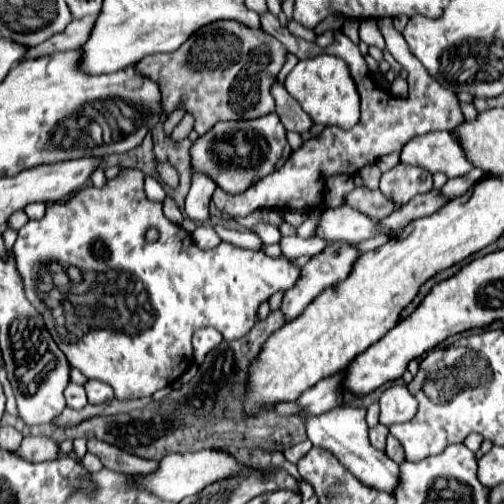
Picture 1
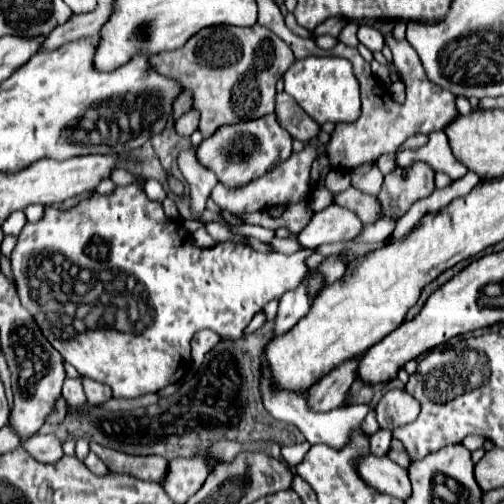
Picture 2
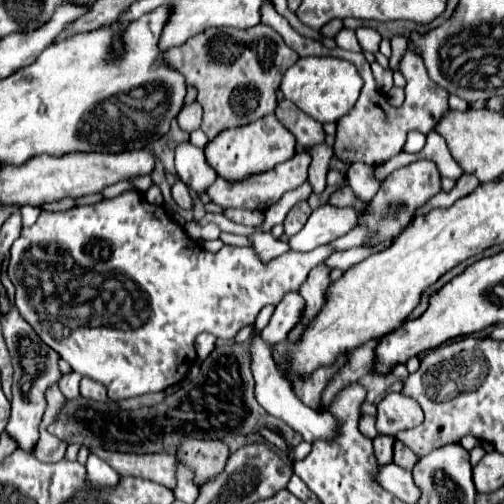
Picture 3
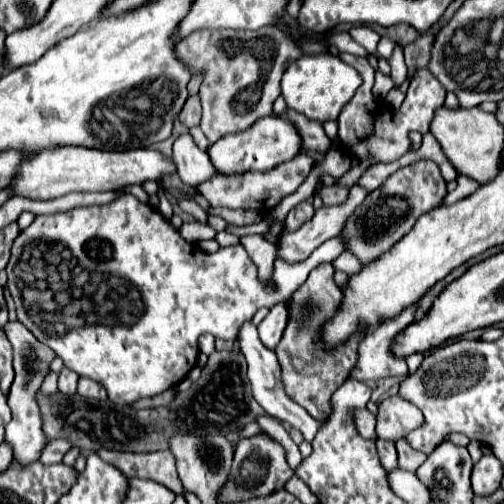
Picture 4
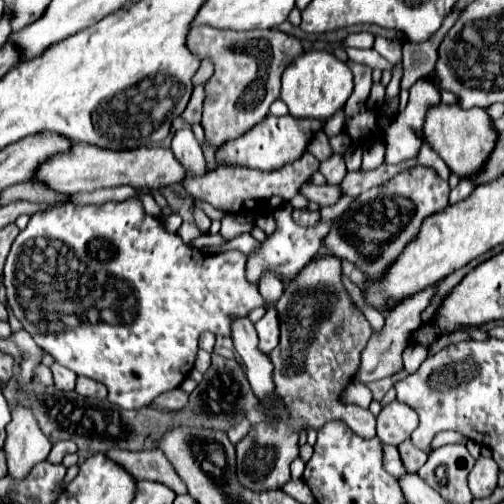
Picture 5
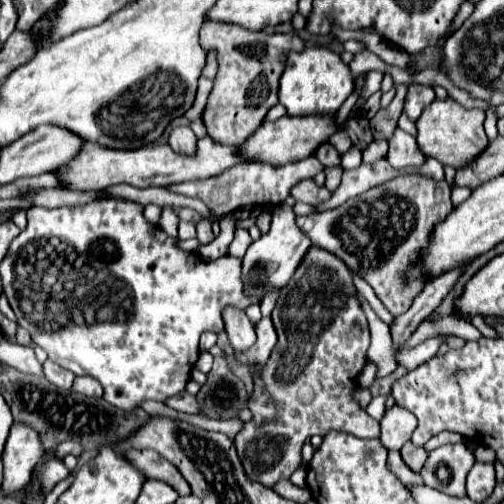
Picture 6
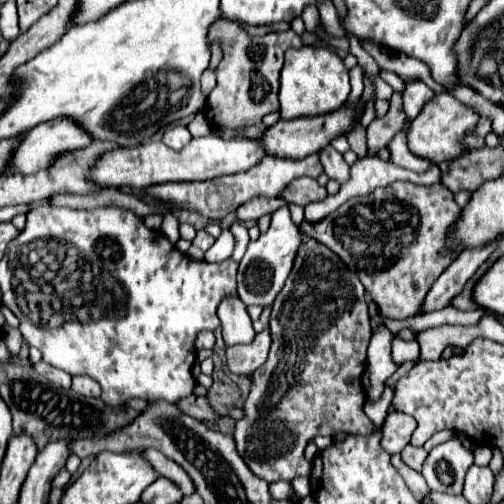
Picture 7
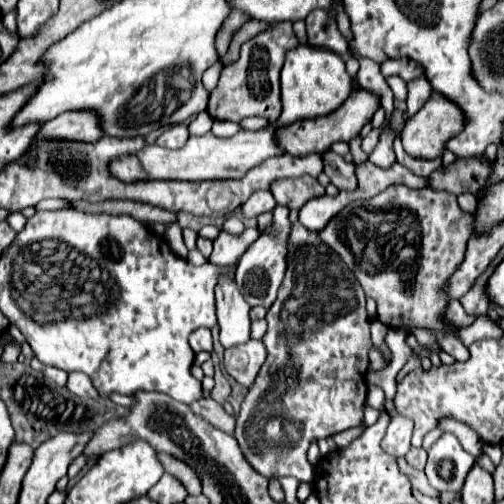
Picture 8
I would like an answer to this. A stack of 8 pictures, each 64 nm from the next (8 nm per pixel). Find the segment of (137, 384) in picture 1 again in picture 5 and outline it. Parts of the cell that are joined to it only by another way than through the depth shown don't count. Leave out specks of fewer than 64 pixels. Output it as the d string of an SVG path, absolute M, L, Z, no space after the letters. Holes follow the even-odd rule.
M130 198L124 202L106 202L102 206L64 204L64 206L54 206L46 212L32 214L28 226L18 234L18 238L14 240L12 250L6 258L4 286L8 292L8 304L14 312L14 316L22 322L24 330L30 332L34 342L44 352L48 352L54 358L54 362L70 368L78 376L88 376L92 380L102 382L108 388L108 400L112 400L112 404L126 408L126 410L140 410L140 408L148 406L156 396L178 388L186 380L186 376L194 368L194 360L198 354L198 336L202 332L210 330L212 334L230 336L230 324L234 318L246 316L250 310L264 306L264 298L260 296L258 288L246 282L246 256L242 252L232 250L232 252L220 252L220 254L202 254L200 250L186 246L178 234L166 232L158 218L148 216L142 208L142 202L136 198Z

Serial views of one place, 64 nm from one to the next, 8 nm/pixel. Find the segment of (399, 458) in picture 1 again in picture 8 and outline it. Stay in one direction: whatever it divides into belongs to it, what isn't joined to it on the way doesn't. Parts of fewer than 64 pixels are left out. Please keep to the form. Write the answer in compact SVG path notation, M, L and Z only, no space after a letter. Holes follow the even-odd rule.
M412 448L412 450L406 454L406 460L408 460L408 464L410 464L410 466L414 466L414 468L418 468L418 470L424 470L426 456L424 456L424 452L422 452L422 450Z

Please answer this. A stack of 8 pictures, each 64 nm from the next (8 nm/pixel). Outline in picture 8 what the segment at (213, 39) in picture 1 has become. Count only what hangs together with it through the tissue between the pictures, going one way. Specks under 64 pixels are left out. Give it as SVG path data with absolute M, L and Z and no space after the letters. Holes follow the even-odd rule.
M292 22L270 24L270 28L266 28L264 32L256 34L252 40L248 40L246 44L242 44L238 62L222 68L220 82L214 88L214 92L210 92L208 114L212 118L216 118L216 120L232 120L232 122L240 122L242 118L248 118L248 116L262 116L270 124L274 124L278 120L280 112L282 112L282 102L280 102L280 70L282 70L282 64L284 64L284 54L292 46L298 46L298 38L296 38L296 34L292 30Z

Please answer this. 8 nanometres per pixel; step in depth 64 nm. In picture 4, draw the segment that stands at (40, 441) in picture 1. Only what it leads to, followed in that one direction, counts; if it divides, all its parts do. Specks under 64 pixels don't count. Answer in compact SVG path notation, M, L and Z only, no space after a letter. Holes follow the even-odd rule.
M50 440L46 450L40 456L42 464L58 464L62 462L62 456L72 448L72 444L68 444L68 440Z

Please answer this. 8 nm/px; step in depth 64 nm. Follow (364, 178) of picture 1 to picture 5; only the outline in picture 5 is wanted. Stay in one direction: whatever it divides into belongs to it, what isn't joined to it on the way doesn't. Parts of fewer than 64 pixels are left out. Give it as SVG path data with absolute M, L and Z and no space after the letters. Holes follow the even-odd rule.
M344 196L344 198L342 198L340 202L336 202L334 206L322 208L322 210L320 210L322 222L320 222L318 226L314 226L314 228L302 228L302 226L298 226L298 224L292 220L292 206L290 206L290 204L284 204L284 206L276 208L276 212L274 212L276 230L274 230L252 254L248 254L248 268L246 268L246 270L248 270L248 282L258 286L258 284L260 284L260 276L262 276L262 272L266 272L266 270L272 270L272 274L278 276L280 280L298 274L298 272L304 268L304 264L308 264L310 258L320 250L320 240L330 232L330 226L332 226L334 216L342 214L342 212L350 206L350 202L352 202L352 198Z

